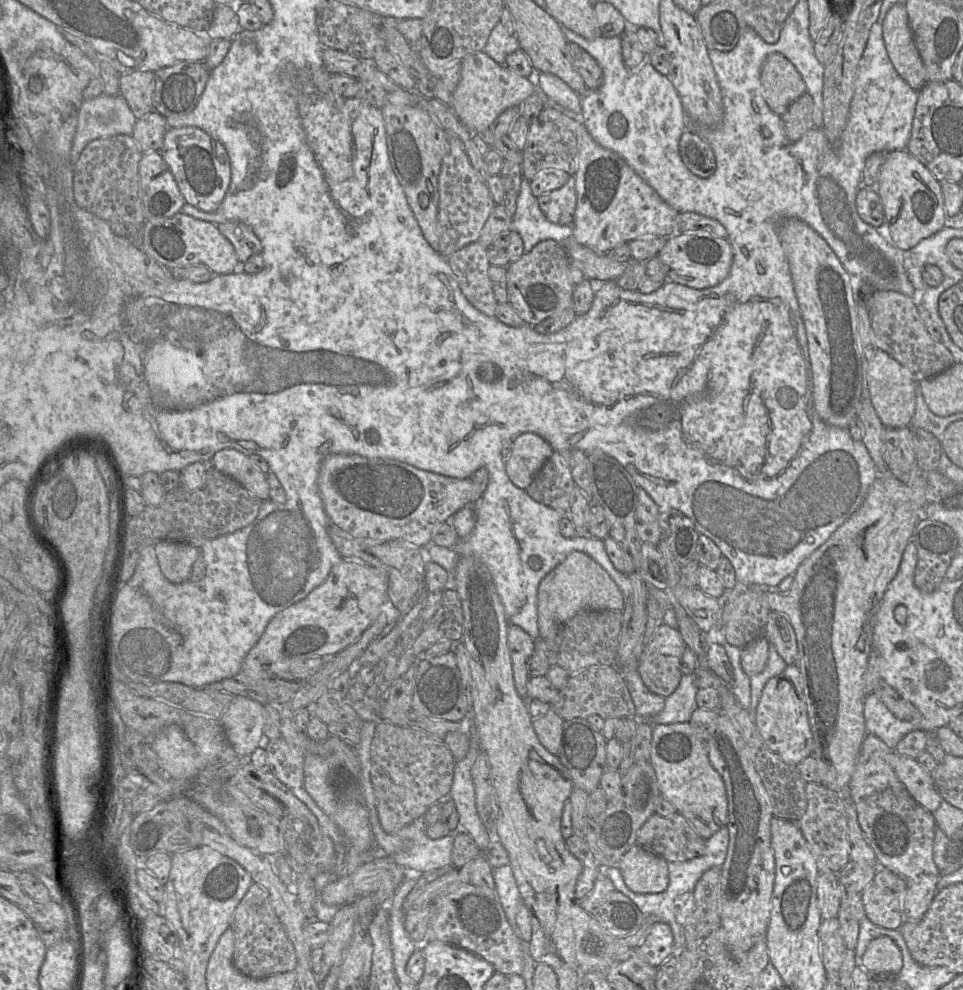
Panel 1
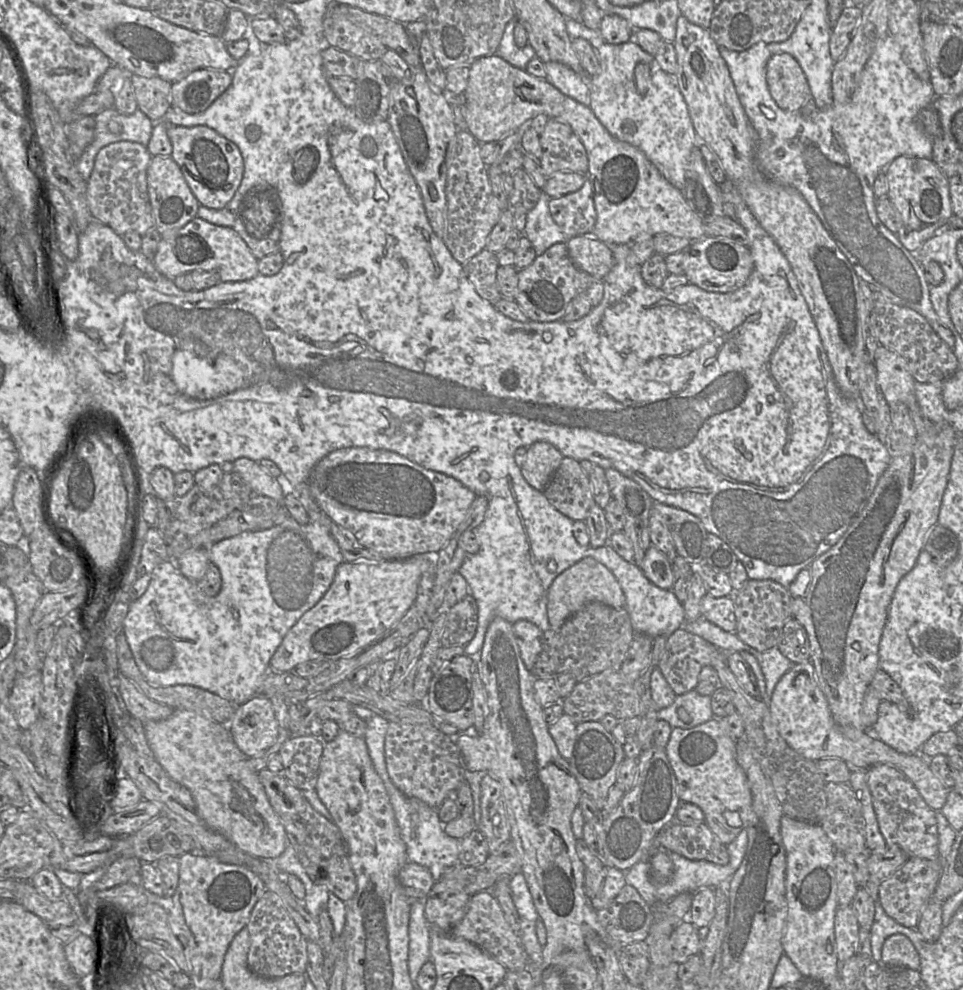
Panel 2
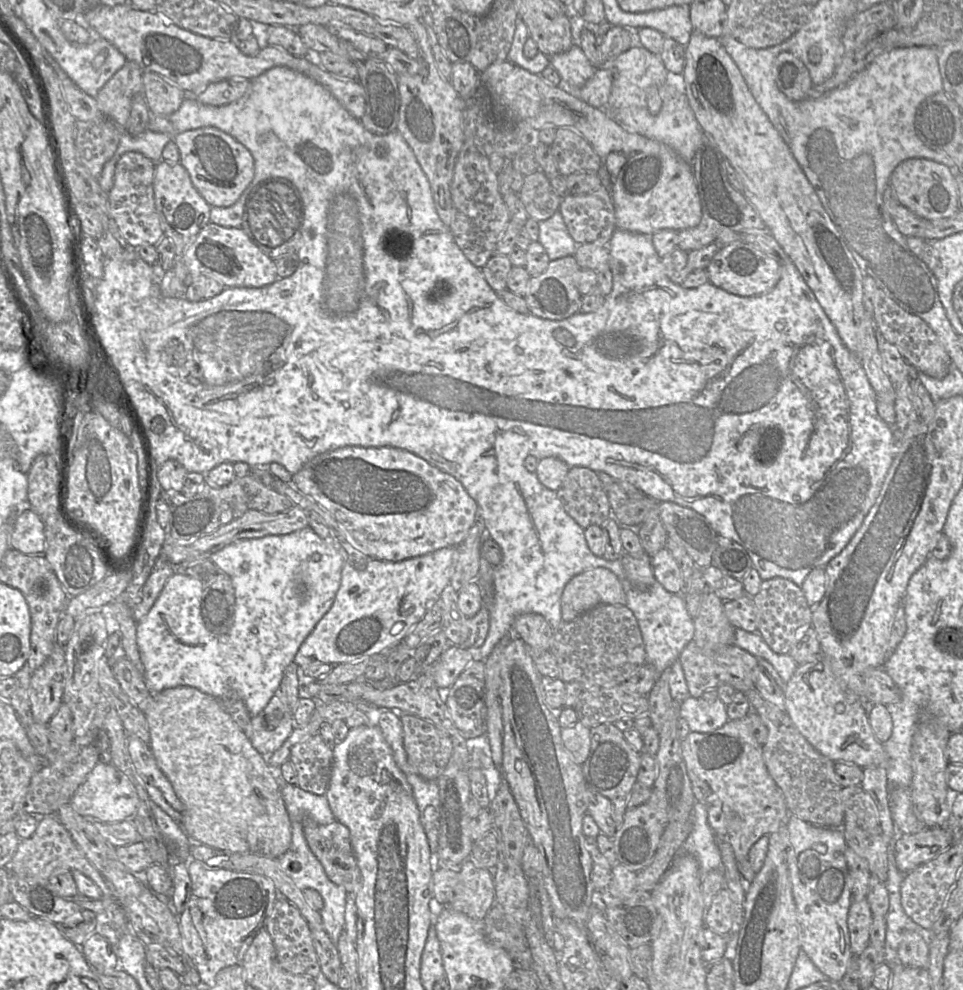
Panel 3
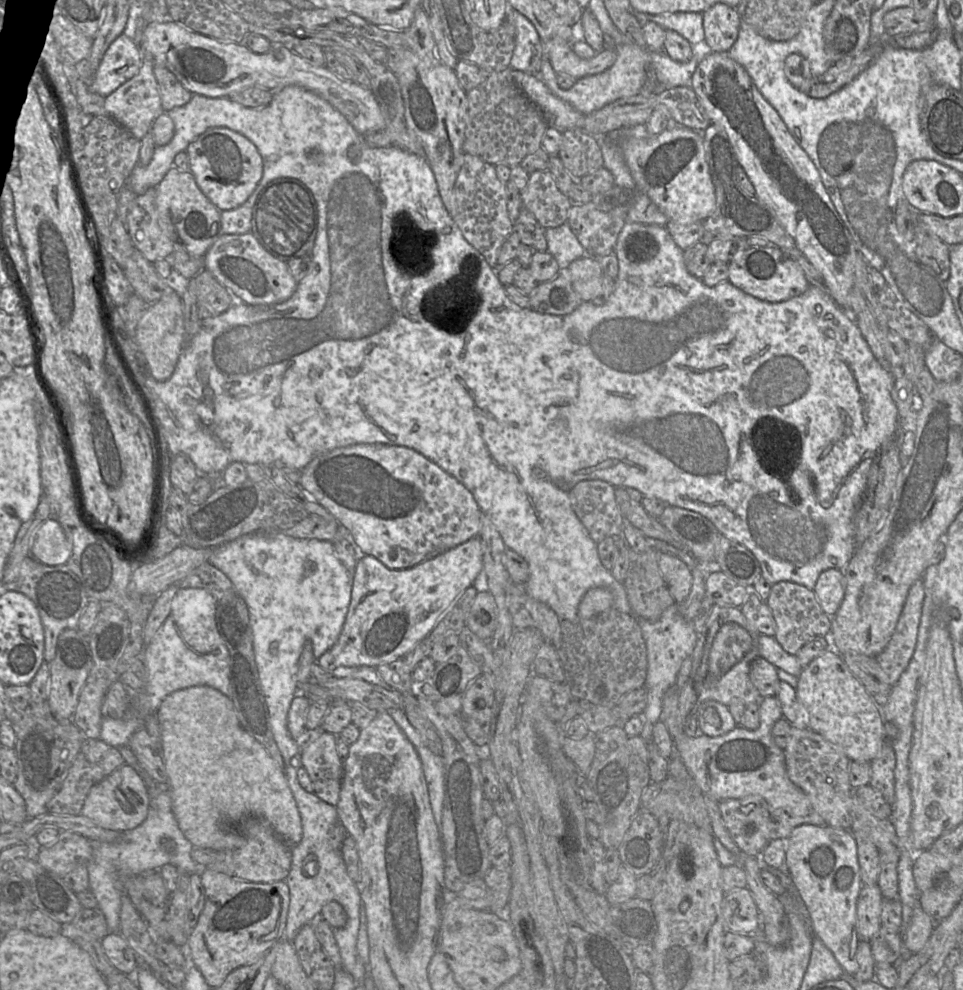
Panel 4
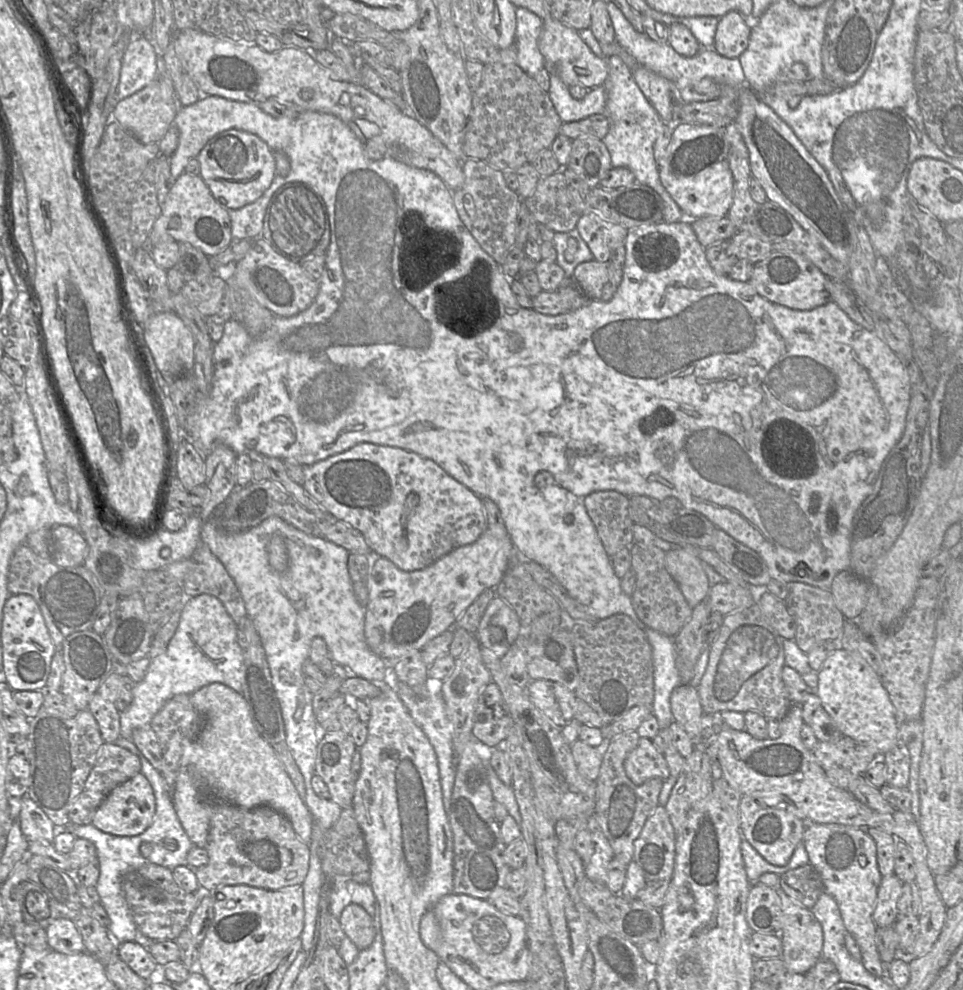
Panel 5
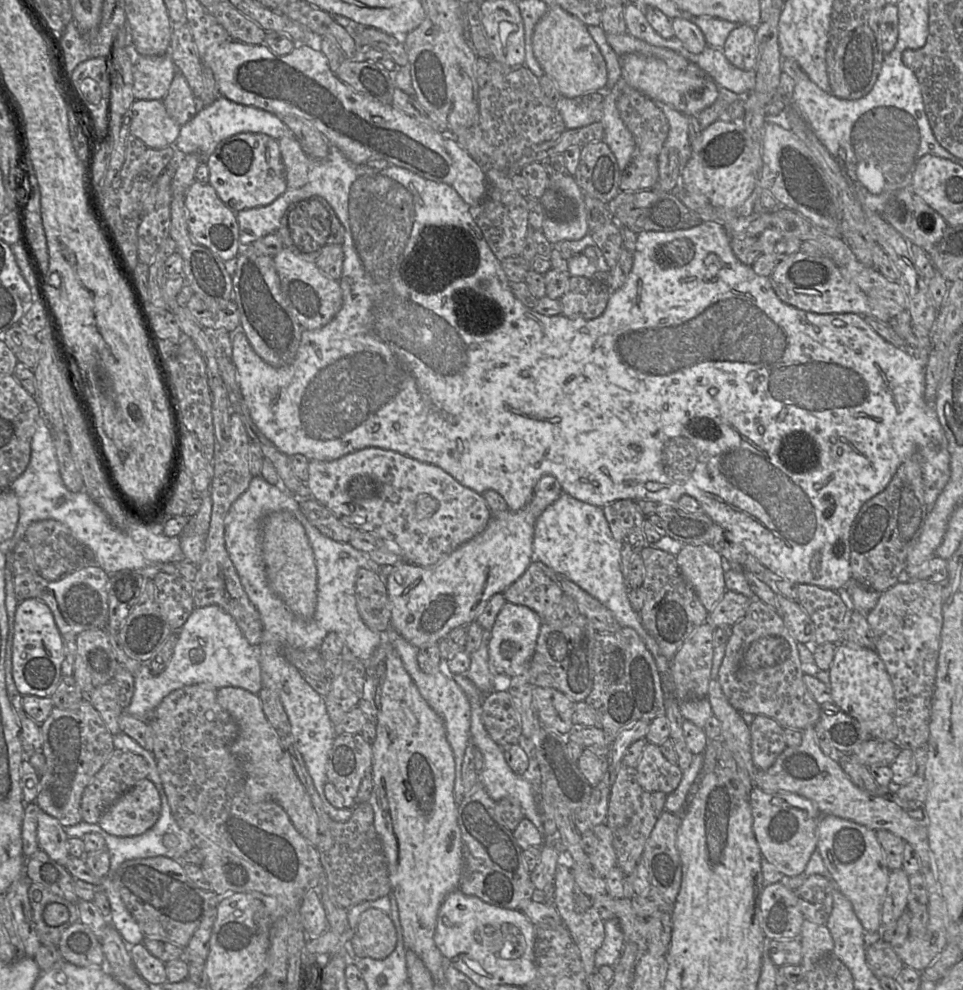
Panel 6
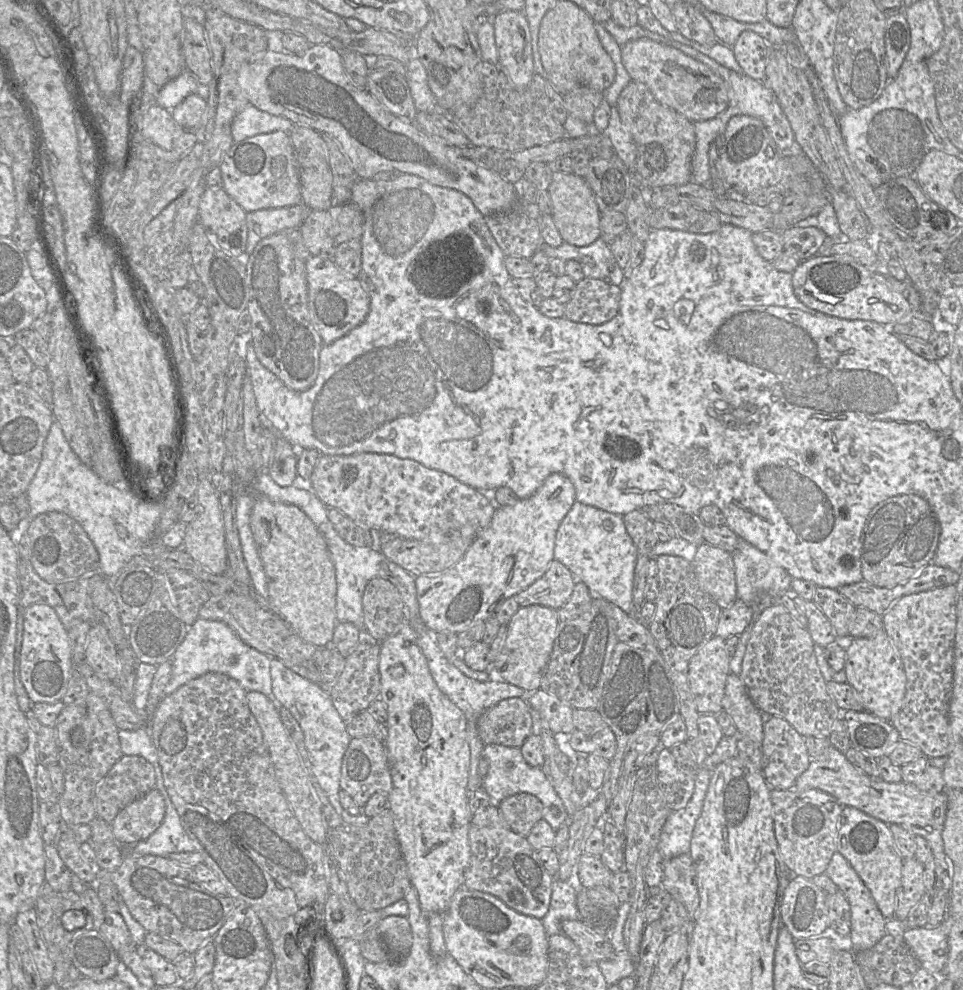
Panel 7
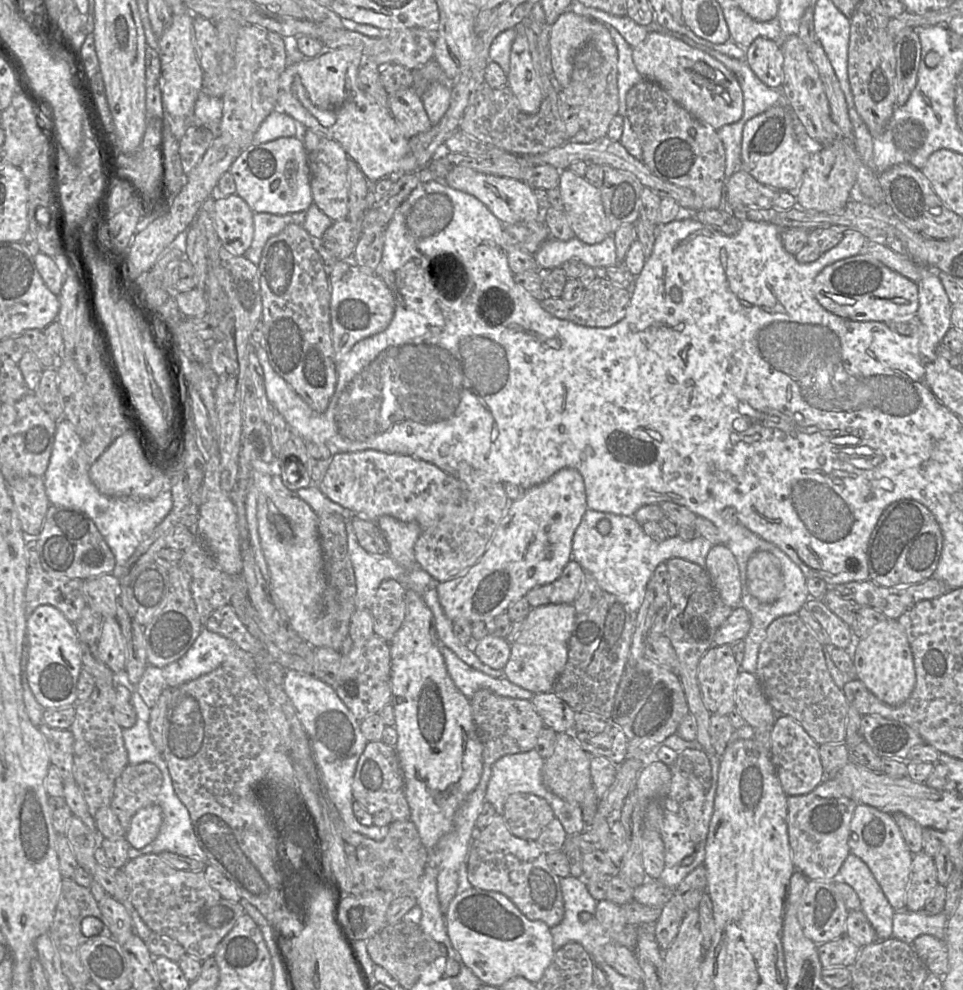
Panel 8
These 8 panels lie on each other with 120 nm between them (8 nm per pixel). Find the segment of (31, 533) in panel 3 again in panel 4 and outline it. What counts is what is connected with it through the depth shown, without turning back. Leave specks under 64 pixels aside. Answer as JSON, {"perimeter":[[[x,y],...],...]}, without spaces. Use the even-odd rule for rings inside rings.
{"perimeter":[[[55,518],[45,520],[39,527],[30,553],[36,560],[50,566],[66,564],[72,544]]]}

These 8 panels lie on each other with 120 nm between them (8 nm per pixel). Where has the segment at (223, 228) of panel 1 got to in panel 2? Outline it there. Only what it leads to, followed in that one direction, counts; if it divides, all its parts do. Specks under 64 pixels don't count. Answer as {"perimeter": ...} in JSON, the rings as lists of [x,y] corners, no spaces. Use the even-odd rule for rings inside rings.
{"perimeter":[[[258,184],[254,185],[243,197],[242,207],[232,226],[258,260],[279,251],[281,225],[286,213],[287,195],[283,194],[284,190],[278,187],[259,188]]]}

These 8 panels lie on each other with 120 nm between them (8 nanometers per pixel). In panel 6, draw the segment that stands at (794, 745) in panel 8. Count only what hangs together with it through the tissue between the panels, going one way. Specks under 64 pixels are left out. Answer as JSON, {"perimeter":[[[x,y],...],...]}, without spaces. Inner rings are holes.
{"perimeter":[[[756,715],[750,725],[751,753],[754,765],[759,770],[770,768],[788,746],[784,727],[771,717]]]}

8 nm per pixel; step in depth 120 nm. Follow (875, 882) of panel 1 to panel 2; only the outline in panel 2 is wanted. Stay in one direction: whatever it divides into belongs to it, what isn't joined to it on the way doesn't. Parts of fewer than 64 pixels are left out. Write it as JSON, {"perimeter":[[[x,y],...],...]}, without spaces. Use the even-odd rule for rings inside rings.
{"perimeter":[[[909,858],[880,883],[877,902],[888,916],[907,927],[916,927],[922,910],[934,893],[943,872],[943,860]]]}

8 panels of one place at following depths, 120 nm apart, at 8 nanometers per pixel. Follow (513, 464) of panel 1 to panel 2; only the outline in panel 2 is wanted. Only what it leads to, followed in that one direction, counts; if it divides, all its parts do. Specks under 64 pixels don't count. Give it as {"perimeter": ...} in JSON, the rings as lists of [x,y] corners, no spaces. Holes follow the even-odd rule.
{"perimeter":[[[537,441],[527,448],[525,462],[520,467],[525,481],[535,490],[543,491],[564,456],[551,443]]]}

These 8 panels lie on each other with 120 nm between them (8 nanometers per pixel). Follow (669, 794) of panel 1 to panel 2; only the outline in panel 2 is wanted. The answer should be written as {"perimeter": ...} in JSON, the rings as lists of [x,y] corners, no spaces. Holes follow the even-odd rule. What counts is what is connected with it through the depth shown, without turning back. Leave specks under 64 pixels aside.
{"perimeter":[[[714,717],[692,728],[672,728],[665,747],[677,780],[680,801],[698,806],[704,813],[704,823],[725,845],[731,843],[753,821],[748,779],[736,759],[738,741]]]}

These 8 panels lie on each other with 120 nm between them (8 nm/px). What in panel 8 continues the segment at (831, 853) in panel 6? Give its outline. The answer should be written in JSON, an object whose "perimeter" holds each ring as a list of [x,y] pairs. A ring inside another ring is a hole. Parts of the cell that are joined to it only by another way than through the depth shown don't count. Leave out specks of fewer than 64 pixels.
{"perimeter":[[[858,805],[851,819],[850,831],[850,854],[867,864],[894,910],[905,909],[913,854],[908,849],[893,814],[882,812],[872,806]]]}

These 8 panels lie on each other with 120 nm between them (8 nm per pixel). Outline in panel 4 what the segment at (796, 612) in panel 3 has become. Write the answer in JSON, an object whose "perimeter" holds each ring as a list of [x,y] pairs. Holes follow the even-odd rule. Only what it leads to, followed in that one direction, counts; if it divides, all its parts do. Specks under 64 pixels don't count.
{"perimeter":[[[780,581],[771,586],[765,602],[776,623],[774,638],[787,653],[796,655],[800,648],[812,639],[829,636],[832,616],[823,611],[813,590],[794,582]]]}

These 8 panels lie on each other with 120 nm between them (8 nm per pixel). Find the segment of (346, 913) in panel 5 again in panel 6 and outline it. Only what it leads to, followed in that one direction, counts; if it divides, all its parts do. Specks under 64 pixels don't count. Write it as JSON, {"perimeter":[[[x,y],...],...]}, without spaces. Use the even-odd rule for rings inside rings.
{"perimeter":[[[375,908],[365,910],[359,917],[354,934],[357,934],[366,956],[384,959],[395,949],[397,932],[391,918]]]}

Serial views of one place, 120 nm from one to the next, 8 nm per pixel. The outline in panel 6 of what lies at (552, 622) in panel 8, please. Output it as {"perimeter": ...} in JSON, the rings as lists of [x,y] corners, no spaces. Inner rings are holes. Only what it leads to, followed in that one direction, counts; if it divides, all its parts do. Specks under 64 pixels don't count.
{"perimeter":[[[506,602],[498,613],[490,631],[488,648],[493,670],[509,677],[524,672],[534,654],[542,624],[541,617],[530,608]]]}

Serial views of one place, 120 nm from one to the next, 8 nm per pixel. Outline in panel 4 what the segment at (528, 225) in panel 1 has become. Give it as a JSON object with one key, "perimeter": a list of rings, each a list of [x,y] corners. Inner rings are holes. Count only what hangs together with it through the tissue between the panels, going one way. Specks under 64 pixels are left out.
{"perimeter":[[[568,222],[555,228],[546,228],[545,238],[547,251],[555,258],[561,270],[568,268],[573,261],[587,256]]]}

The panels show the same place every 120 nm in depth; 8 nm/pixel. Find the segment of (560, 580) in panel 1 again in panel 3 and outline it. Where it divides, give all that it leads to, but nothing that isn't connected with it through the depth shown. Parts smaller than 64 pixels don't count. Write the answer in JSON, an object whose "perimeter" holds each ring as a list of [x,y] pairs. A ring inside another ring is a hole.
{"perimeter":[[[592,568],[574,576],[564,587],[561,616],[564,622],[570,622],[595,606],[625,603],[626,592],[618,577],[607,568]]]}

